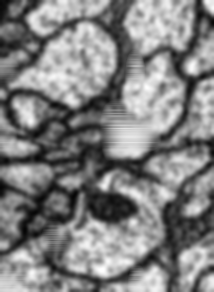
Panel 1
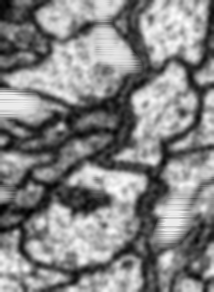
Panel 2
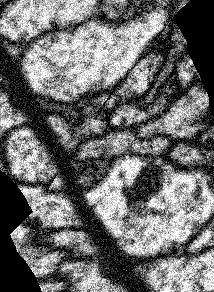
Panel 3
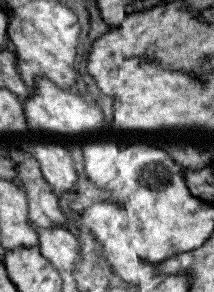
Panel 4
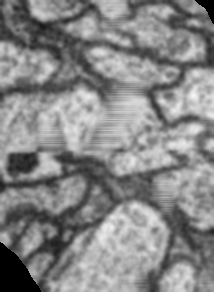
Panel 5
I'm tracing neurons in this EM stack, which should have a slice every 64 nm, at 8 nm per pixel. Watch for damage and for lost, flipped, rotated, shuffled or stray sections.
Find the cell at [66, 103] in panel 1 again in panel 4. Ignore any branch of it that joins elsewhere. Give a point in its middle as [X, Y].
[129, 94]

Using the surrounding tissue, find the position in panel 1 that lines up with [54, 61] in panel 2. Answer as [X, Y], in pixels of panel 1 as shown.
[38, 56]

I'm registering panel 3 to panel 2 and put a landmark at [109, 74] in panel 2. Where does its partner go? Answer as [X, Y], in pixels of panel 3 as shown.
[55, 88]

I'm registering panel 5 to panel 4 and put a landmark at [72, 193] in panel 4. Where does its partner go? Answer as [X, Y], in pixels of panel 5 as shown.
[88, 55]

